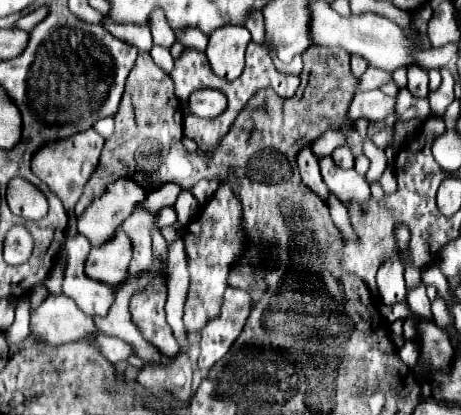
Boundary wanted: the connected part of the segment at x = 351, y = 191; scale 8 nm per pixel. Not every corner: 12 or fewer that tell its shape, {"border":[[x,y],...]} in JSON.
{"border":[[319,158],[323,182],[343,202],[367,200],[369,184],[355,170]]}

